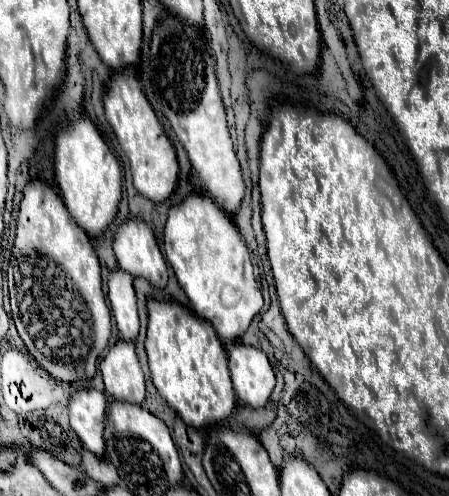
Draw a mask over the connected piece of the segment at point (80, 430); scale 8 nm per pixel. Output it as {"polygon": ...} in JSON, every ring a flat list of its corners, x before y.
{"polygon":[[79,390,69,400,69,424,79,436,85,450,95,456,105,456,105,428,107,396,97,390]]}

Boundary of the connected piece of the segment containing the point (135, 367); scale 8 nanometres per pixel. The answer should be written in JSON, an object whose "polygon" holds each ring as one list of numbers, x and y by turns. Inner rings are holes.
{"polygon":[[119,340,111,346,99,368,107,396,131,404,145,402,145,378,133,342]]}

